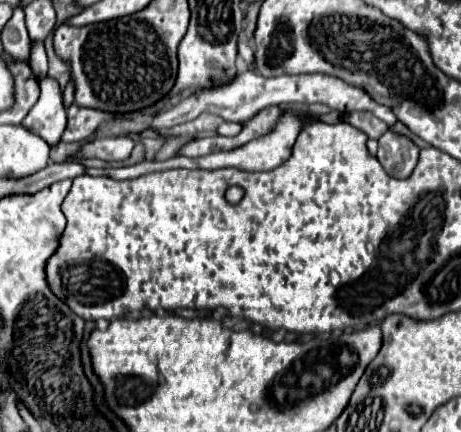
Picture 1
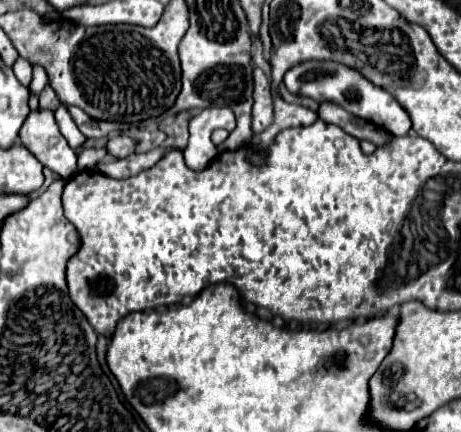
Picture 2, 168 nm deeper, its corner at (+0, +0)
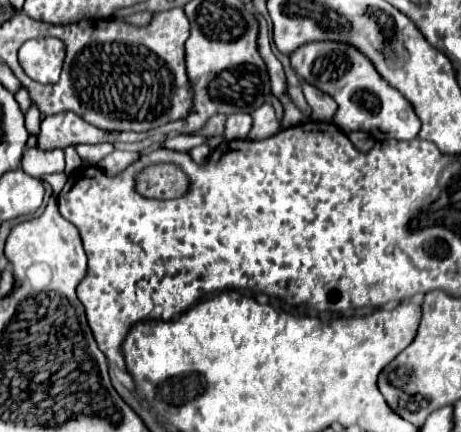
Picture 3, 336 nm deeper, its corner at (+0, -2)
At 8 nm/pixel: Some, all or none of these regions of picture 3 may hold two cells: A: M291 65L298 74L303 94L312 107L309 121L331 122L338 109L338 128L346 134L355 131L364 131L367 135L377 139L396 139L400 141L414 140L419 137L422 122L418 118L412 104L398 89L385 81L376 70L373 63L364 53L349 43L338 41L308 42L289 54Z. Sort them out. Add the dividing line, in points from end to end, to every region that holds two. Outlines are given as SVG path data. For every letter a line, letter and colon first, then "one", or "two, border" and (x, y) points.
A: two, border (301, 79), (303, 78), (328, 94), (335, 102), (337, 108)

